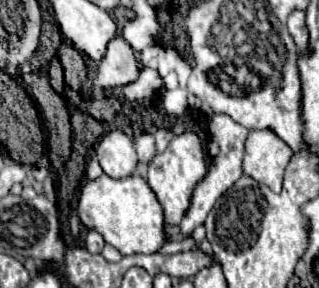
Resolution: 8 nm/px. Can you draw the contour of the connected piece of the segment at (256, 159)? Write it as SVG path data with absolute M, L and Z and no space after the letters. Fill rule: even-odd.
M250 131L246 139L244 173L254 181L268 185L274 193L282 189L284 169L292 159L290 147L274 131Z

